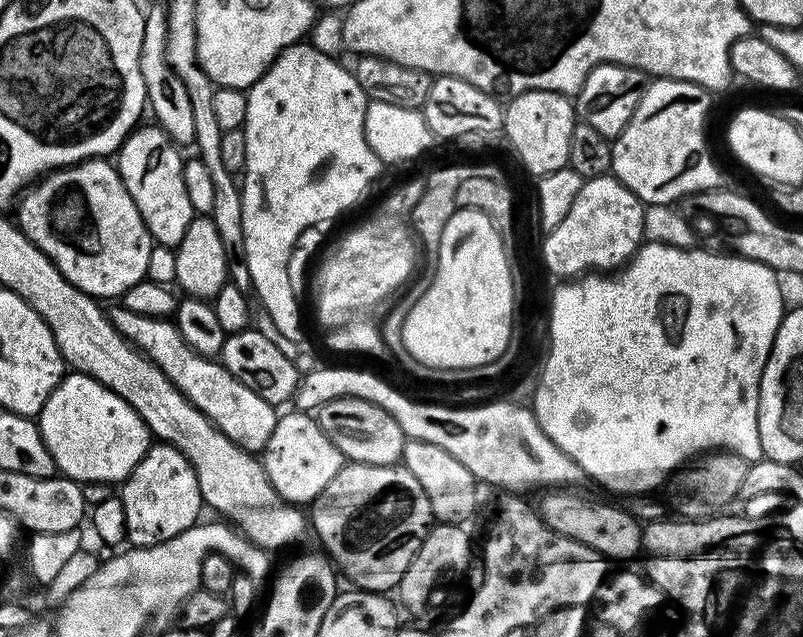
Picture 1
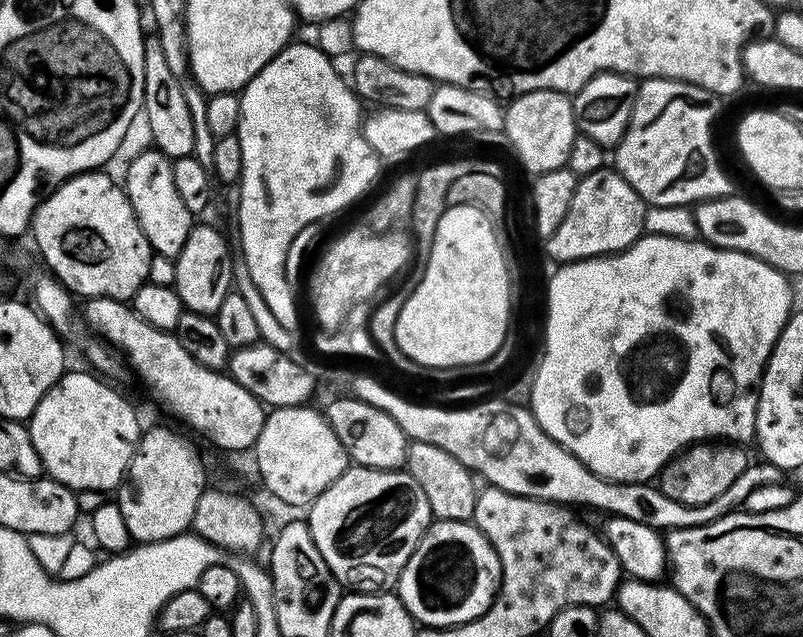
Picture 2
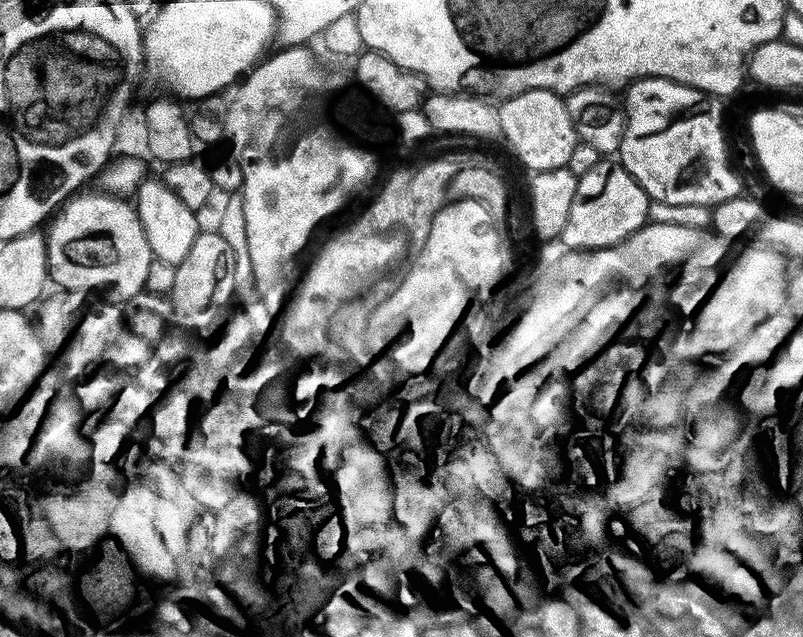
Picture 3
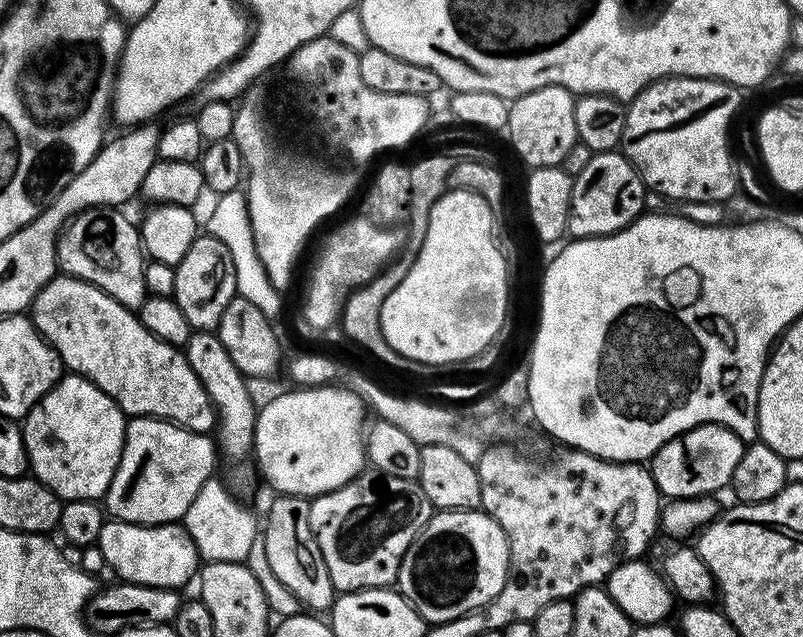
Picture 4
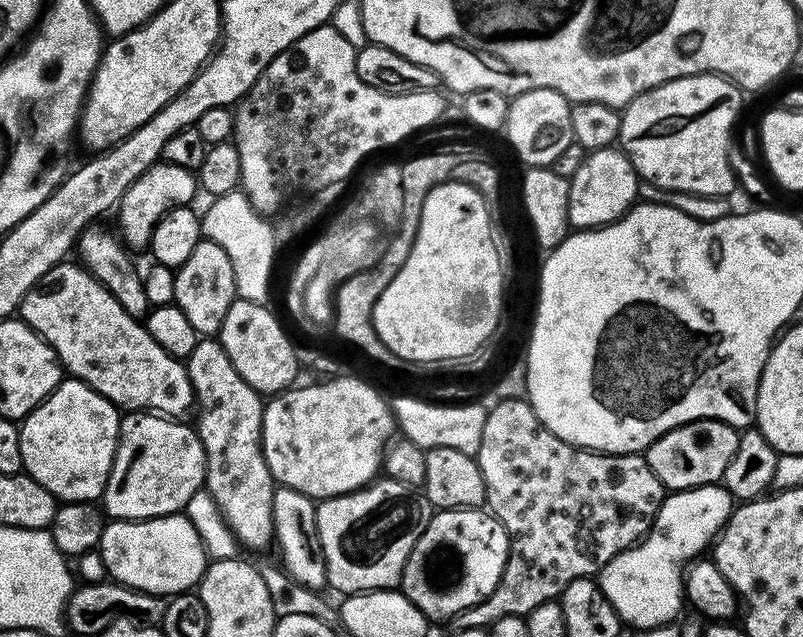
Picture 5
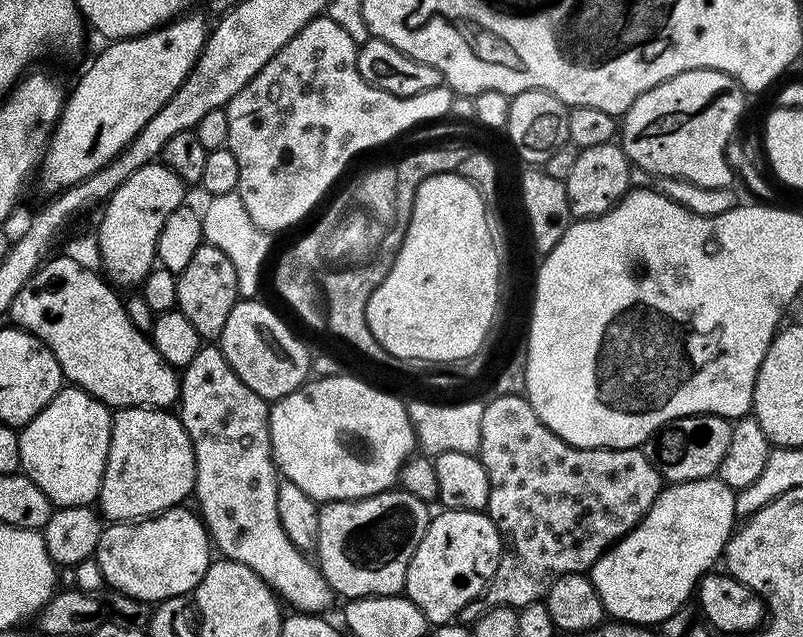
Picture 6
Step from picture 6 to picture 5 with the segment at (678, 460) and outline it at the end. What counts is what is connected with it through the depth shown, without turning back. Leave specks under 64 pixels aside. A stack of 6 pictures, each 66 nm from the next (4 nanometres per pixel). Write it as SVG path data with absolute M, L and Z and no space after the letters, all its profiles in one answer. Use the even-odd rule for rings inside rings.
M695 420L663 432L642 455L665 489L681 492L707 484L720 484L726 466L730 466L730 458L734 458L734 450L738 450L739 441L740 432L726 422Z

